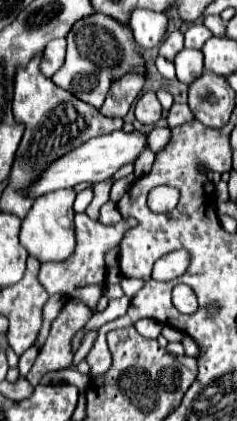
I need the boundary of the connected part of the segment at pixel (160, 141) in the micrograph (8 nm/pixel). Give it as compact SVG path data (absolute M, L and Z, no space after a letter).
M153 128L149 134L147 134L147 144L153 152L161 150L161 146L167 146L169 144L169 128Z

